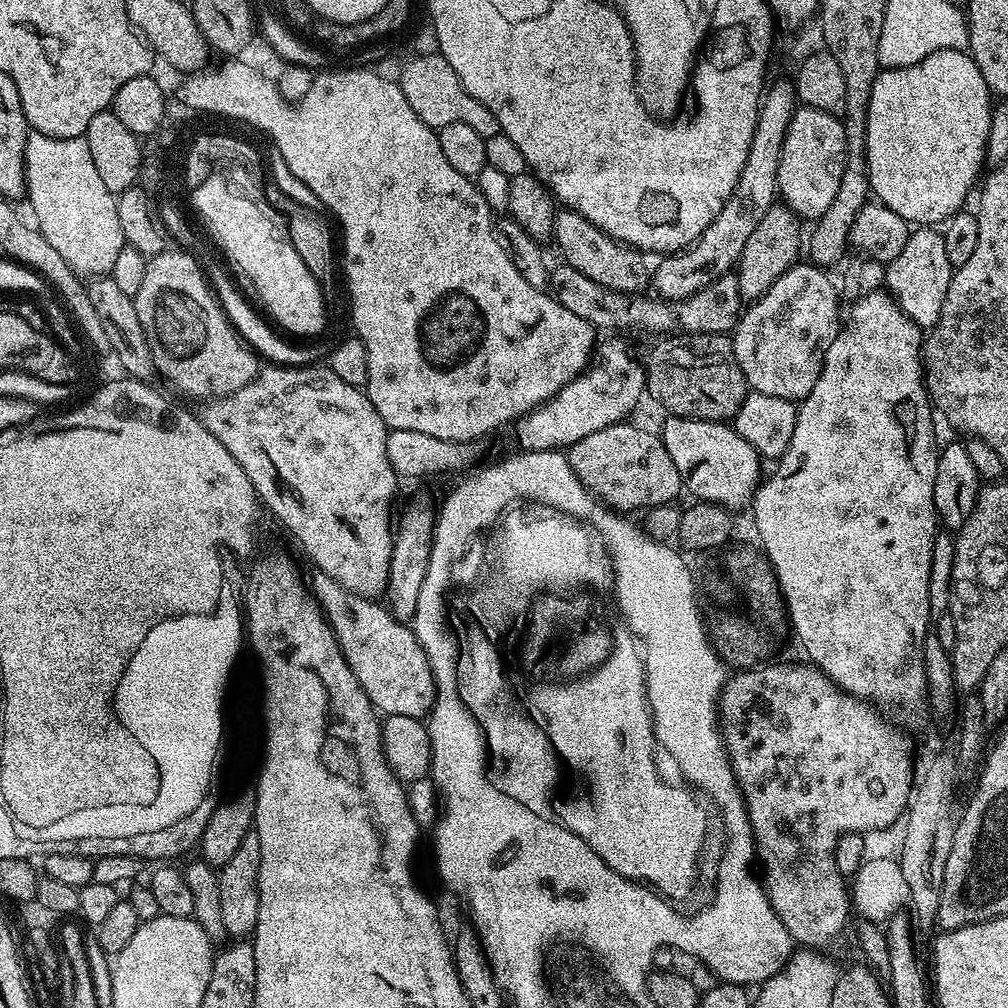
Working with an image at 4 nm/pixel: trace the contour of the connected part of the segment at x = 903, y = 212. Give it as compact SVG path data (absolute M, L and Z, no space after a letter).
M938 50L922 62L911 64L905 68L885 68L877 76L872 93L870 94L870 106L868 107L868 129L866 130L866 150L868 151L868 183L875 199L879 203L885 204L894 214L908 221L912 226L936 226L953 216L955 212L961 211L965 207L964 199L968 196L968 191L972 188L972 183L976 180L976 175L980 172L980 167L985 167L986 142L990 134L990 122L992 121L992 109L994 107L994 97L988 91L986 82L978 70L978 66L968 55L967 51L958 50Z

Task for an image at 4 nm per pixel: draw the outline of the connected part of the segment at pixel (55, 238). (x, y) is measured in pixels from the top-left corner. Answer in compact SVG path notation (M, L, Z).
M32 132L26 142L26 200L32 203L36 215L35 227L47 242L62 254L73 271L84 278L99 278L111 273L114 261L125 248L122 226L118 222L117 197L102 182L102 177L90 158L90 146L83 138L50 138L41 132Z

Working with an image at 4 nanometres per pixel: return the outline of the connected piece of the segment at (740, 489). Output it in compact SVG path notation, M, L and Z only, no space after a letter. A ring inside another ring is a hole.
M669 415L662 439L674 466L678 466L683 487L693 492L697 501L719 504L727 510L747 509L761 483L762 457L746 438L736 433L731 423L719 420L691 420Z

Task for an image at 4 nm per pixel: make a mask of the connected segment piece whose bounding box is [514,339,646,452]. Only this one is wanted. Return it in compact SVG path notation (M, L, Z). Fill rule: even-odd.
M624 340L599 341L587 368L575 376L558 394L547 402L532 409L515 421L516 440L525 452L550 452L564 450L577 444L586 434L602 430L611 424L629 419L636 403L646 392L646 368L632 357L628 344Z

